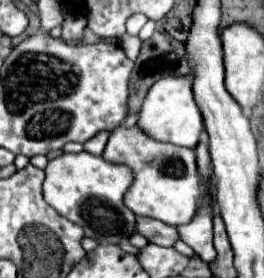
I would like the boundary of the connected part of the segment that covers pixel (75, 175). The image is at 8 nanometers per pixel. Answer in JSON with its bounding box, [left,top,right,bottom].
[44,152,134,244]

